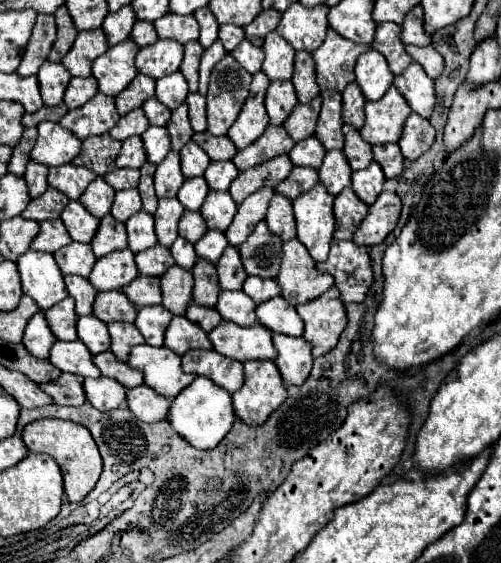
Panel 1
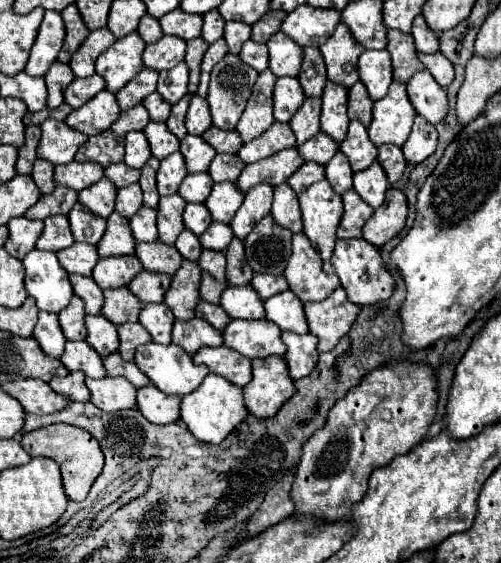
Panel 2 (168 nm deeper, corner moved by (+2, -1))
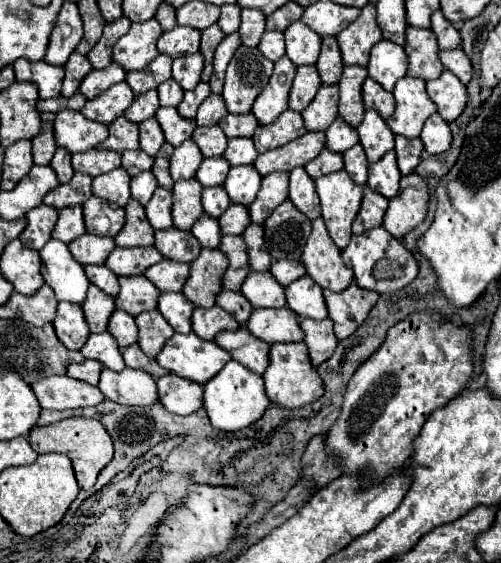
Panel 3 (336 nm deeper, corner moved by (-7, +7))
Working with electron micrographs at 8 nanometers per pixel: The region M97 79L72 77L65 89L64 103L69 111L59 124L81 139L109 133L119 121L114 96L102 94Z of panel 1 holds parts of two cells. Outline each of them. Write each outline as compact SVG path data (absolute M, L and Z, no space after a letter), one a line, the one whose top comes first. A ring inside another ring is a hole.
M93 76L72 77L65 89L64 103L69 109L80 108L97 94L99 84Z
M97 91L85 105L69 109L59 124L83 141L88 136L109 133L119 117L115 97Z

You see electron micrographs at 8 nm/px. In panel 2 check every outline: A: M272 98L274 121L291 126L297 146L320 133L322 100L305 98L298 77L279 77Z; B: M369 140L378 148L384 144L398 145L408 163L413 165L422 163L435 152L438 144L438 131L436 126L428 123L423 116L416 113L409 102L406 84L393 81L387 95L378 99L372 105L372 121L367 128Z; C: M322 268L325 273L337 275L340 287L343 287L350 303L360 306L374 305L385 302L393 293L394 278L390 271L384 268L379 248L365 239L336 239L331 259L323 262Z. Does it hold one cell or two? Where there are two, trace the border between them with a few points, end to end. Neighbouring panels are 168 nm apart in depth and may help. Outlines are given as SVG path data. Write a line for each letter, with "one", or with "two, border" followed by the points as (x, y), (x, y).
A: two, border (305, 98), (296, 111), (288, 123)
B: two, border (418, 114), (413, 119), (408, 137), (401, 147)
C: one

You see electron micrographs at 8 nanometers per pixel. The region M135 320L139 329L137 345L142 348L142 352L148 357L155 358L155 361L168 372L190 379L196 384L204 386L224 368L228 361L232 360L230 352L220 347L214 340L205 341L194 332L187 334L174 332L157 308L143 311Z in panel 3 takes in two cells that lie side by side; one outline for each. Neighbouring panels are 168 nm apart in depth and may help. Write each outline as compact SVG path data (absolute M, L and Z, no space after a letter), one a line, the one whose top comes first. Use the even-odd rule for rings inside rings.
M157 308L143 311L136 316L135 320L139 329L137 345L142 348L146 356L155 358L162 351L168 339L174 335L174 329Z
M175 332L155 357L155 361L168 372L202 386L231 360L230 352L216 341L200 339L194 332Z

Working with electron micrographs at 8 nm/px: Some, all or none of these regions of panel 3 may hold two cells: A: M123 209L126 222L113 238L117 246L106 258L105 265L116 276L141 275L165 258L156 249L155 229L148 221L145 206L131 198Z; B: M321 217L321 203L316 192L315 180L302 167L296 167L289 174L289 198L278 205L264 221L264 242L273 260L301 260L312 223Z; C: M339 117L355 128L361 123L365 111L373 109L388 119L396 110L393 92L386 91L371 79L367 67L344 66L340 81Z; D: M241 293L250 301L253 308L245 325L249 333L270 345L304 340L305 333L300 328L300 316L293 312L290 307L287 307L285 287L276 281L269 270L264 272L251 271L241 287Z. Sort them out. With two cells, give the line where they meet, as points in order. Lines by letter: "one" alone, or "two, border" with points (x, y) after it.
A: two, border (117, 246), (136, 246), (154, 246)
B: two, border (289, 197), (291, 202), (313, 221)
C: two, border (368, 75), (361, 87), (362, 102), (367, 109)
D: two, border (286, 306), (269, 307), (253, 308)

